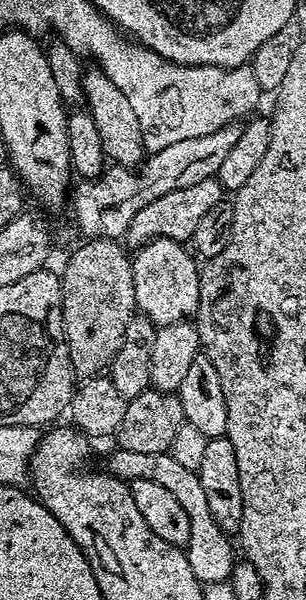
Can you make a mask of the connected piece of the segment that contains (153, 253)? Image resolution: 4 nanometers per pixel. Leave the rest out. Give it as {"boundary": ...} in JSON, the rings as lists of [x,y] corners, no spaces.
{"boundary":[[[159,237],[156,241],[134,250],[131,257],[135,308],[142,316],[148,317],[156,327],[194,318],[199,310],[201,269],[198,264],[195,266],[196,258],[189,249],[187,254],[187,249],[186,244]]]}

